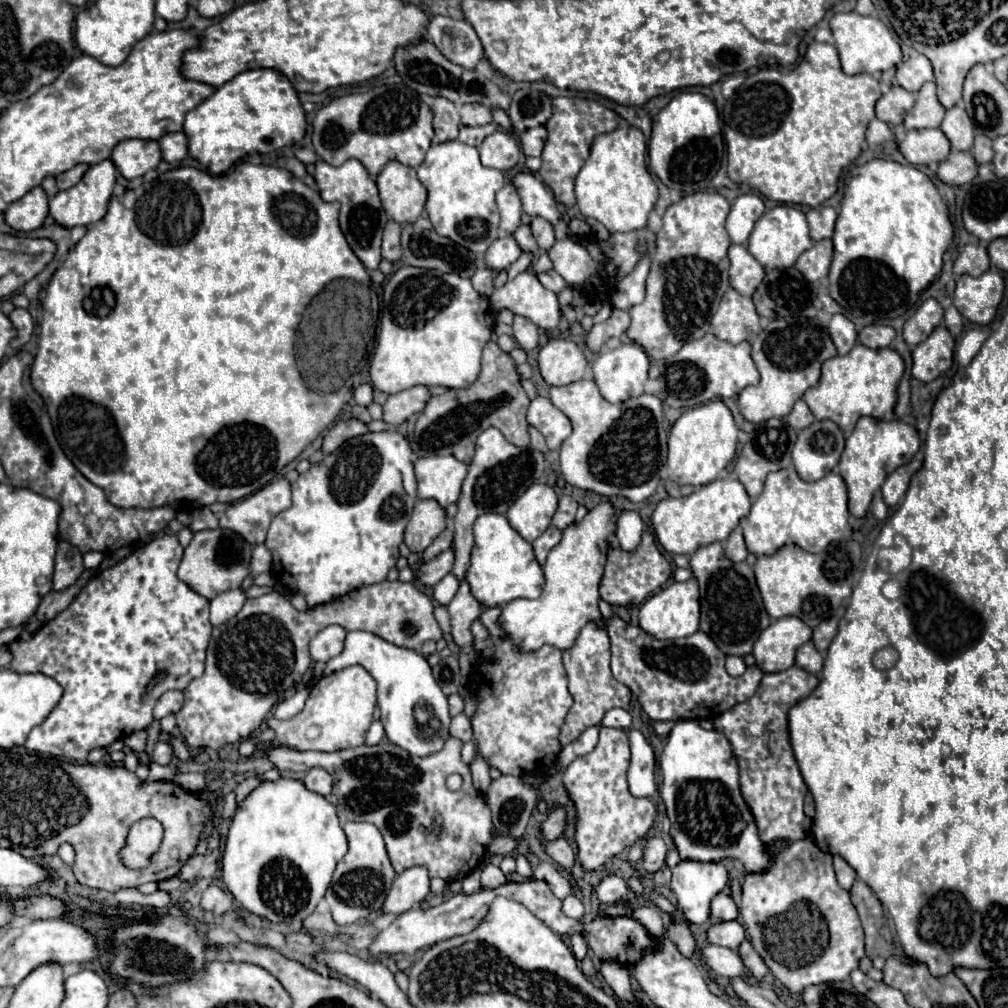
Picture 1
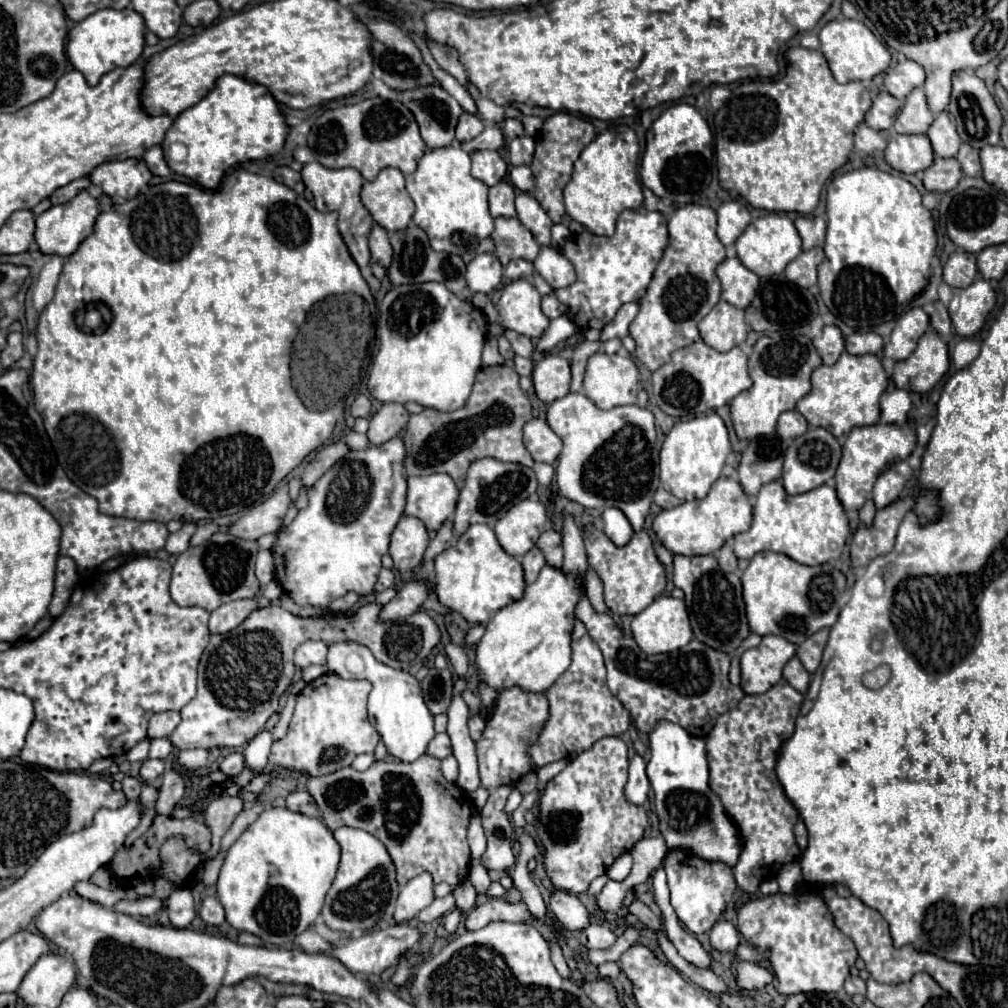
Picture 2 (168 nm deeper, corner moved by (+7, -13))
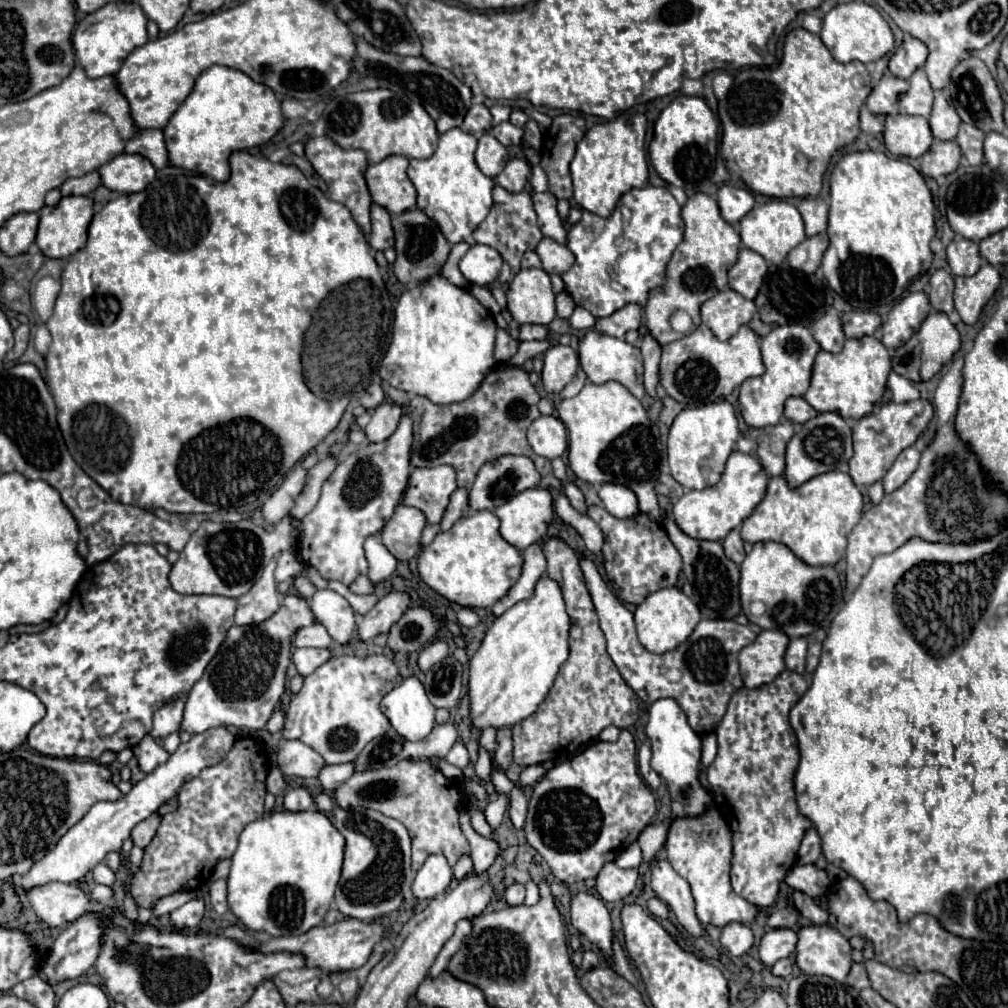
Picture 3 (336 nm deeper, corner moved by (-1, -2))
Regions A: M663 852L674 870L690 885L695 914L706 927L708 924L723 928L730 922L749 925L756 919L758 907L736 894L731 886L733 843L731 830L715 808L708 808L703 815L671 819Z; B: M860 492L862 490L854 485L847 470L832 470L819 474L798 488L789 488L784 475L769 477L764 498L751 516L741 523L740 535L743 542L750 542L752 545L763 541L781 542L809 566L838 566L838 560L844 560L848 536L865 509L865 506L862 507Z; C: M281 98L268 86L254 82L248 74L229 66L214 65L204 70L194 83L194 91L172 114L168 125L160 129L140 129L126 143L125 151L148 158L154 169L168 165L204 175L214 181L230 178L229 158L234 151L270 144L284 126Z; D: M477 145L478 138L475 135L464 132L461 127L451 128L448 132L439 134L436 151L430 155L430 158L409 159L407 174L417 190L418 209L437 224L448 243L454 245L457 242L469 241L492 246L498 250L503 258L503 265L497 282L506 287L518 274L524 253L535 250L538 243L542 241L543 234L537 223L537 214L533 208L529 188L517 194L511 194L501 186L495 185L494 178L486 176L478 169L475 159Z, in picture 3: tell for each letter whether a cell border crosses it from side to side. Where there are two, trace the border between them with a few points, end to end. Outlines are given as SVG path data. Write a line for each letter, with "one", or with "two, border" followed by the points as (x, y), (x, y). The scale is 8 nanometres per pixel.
A: one
B: one
C: two, border (163, 130), (168, 159), (171, 164)
D: two, border (494, 184), (491, 192), (492, 204), (483, 220), (472, 232), (472, 241)

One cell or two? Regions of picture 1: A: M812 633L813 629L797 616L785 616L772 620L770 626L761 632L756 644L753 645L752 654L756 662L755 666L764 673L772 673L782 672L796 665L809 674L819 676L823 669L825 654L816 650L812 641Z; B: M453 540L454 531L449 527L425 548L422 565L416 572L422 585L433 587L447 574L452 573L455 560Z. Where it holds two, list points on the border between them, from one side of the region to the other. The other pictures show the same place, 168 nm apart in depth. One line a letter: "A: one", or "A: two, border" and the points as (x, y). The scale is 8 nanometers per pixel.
A: two, border (811, 641), (806, 641), (796, 650), (795, 664)
B: two, border (451, 547), (441, 551), (435, 557), (422, 562)

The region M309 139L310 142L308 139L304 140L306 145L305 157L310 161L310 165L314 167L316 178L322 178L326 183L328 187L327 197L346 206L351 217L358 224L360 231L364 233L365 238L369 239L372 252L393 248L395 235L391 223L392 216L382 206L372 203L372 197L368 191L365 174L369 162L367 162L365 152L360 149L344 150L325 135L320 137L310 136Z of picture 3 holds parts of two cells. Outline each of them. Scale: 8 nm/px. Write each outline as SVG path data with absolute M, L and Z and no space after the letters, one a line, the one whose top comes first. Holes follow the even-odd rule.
M322 135L320 137L310 136L304 140L306 145L305 157L310 161L310 165L314 167L316 178L322 178L328 187L327 197L334 202L340 202L346 209L350 211L351 217L354 218L360 231L364 233L365 238L369 239L371 235L371 206L372 197L368 191L365 174L368 169L369 162L365 152L360 149L344 150L337 146Z
M372 203L371 206L371 235L369 245L372 252L393 248L395 235L391 223L391 215L388 210Z

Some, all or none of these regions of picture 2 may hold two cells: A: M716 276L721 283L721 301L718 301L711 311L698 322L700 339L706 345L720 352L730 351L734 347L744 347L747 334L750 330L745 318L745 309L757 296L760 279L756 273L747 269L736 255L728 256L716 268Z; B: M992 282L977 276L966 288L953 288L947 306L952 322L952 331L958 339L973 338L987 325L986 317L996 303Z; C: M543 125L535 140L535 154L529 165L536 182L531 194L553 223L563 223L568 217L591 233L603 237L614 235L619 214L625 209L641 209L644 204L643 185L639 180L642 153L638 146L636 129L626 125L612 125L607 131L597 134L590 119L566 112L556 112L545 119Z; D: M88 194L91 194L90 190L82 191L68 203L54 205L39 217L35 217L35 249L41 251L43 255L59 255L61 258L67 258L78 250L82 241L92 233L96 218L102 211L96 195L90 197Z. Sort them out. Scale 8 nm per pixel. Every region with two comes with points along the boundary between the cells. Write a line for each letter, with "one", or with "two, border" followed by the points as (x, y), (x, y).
A: two, border (721, 300), (725, 300), (744, 310)
B: one
C: two, border (597, 134), (579, 152), (572, 165), (571, 175), (563, 186), (562, 199), (567, 216)
D: one

